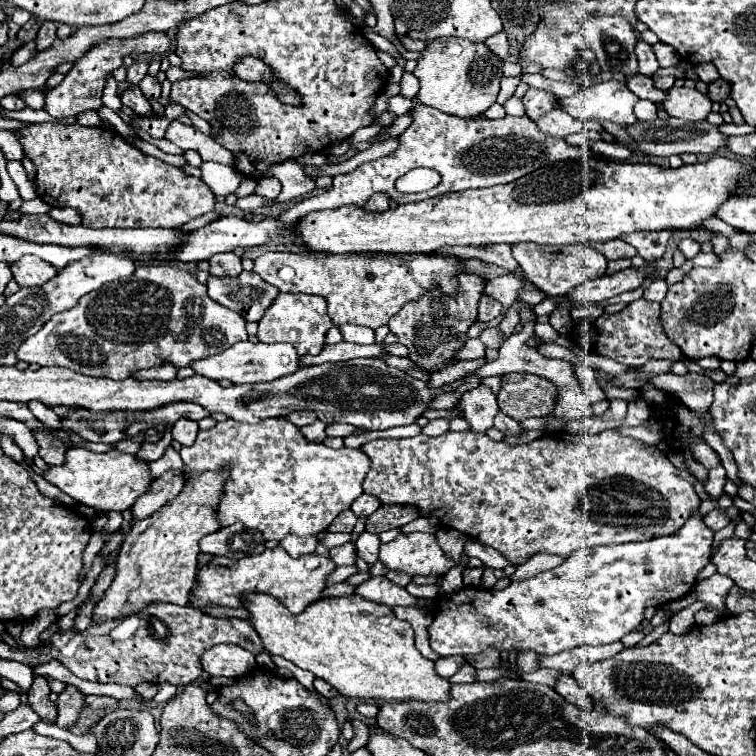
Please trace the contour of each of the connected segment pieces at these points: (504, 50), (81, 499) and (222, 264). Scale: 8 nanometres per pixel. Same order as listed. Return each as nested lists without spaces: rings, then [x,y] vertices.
[[[504,31],[488,37],[484,43],[486,43],[486,47],[488,47],[492,53],[496,53],[500,59],[508,57],[508,41],[506,41],[506,33],[504,33]]]
[[[84,447],[68,449],[68,463],[64,463],[64,467],[50,467],[44,477],[78,503],[88,505],[100,513],[130,509],[140,495],[150,491],[152,483],[148,461],[118,449],[110,449],[108,453],[94,453]]]
[[[234,253],[214,255],[208,261],[210,261],[210,275],[216,275],[216,277],[224,277],[224,275],[234,277],[234,275],[240,275],[242,273],[240,257],[234,255]]]

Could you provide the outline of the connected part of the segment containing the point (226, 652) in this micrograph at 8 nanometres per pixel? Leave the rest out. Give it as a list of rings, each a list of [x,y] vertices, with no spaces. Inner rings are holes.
[[[216,645],[200,657],[206,675],[210,677],[240,677],[256,667],[254,653],[236,645]]]

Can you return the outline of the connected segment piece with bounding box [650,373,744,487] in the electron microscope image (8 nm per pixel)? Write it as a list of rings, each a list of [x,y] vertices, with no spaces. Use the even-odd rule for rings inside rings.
[[[664,373],[658,375],[656,379],[650,379],[650,383],[656,389],[664,389],[666,393],[672,393],[674,397],[678,397],[690,411],[694,411],[700,419],[700,423],[704,425],[702,431],[702,439],[720,455],[720,461],[726,469],[726,475],[730,481],[734,481],[738,487],[744,485],[738,479],[738,467],[732,459],[732,453],[728,451],[728,447],[722,443],[720,435],[714,431],[712,427],[712,417],[708,415],[708,409],[712,405],[712,389],[714,389],[714,381],[704,375],[704,373],[686,373],[684,377],[672,375],[672,373]]]

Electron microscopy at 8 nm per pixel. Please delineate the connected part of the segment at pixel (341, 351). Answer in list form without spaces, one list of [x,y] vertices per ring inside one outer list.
[[[340,341],[336,345],[326,345],[324,351],[316,357],[304,359],[304,365],[318,365],[318,363],[330,363],[330,361],[348,361],[348,359],[356,359],[356,357],[378,357],[384,355],[382,345],[372,343],[372,345],[356,345],[356,343],[348,343],[348,341]]]

